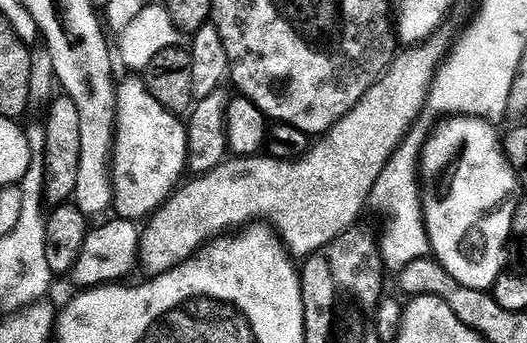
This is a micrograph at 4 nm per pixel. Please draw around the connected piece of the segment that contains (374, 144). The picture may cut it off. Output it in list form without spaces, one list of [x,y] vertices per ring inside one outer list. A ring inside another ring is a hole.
[[[438,29],[424,42],[402,50],[389,64],[385,74],[377,80],[376,85],[330,131],[326,131],[320,141],[314,142],[311,150],[300,159],[275,159],[261,153],[252,157],[229,157],[205,174],[190,178],[189,184],[186,182],[180,189],[174,190],[157,208],[140,232],[139,259],[141,255],[146,276],[159,275],[162,271],[169,271],[177,264],[184,263],[208,240],[205,238],[212,231],[217,231],[220,227],[233,227],[236,223],[245,225],[250,220],[268,221],[279,232],[282,243],[293,257],[311,256],[326,247],[335,237],[350,230],[356,224],[353,222],[360,217],[365,203],[367,207],[375,181],[383,173],[392,155],[397,152],[397,146],[422,118],[421,110],[430,102],[433,79],[450,51],[451,40],[449,41],[445,29]]]

